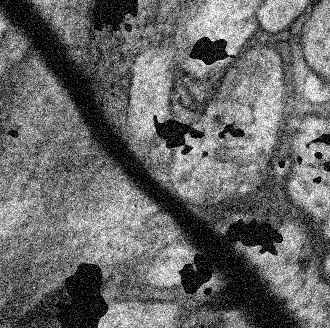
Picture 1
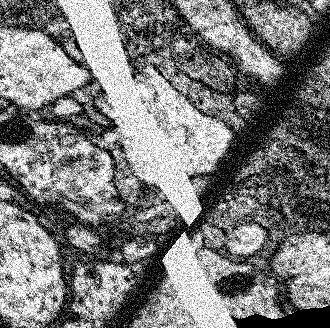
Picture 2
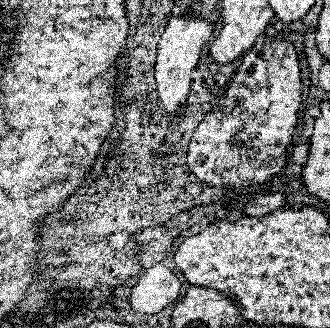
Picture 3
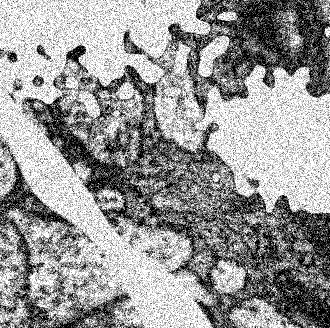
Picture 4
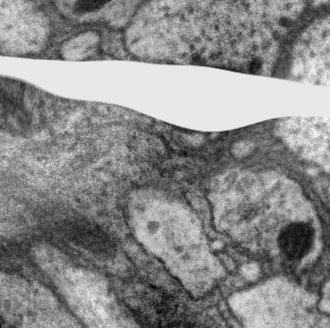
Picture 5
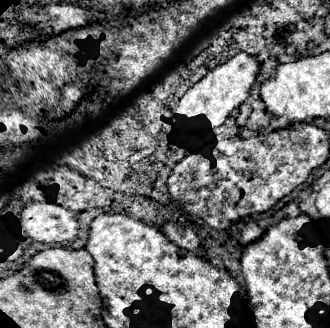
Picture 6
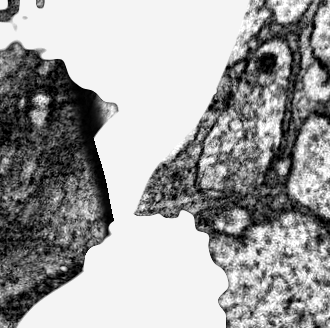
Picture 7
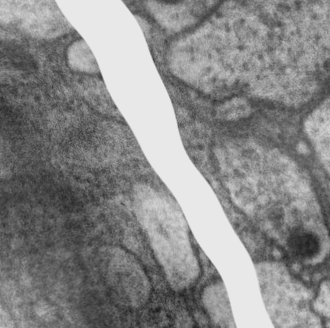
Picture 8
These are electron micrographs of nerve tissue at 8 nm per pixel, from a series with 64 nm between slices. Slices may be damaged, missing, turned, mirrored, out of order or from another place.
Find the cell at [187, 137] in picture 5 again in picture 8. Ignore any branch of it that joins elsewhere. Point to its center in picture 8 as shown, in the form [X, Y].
[235, 109]

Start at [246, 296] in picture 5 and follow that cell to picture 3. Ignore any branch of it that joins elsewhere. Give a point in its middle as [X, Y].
[245, 12]

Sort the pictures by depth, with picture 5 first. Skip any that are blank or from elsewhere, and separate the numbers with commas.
5, 2, 4, 8, 7, 6, 1, 3

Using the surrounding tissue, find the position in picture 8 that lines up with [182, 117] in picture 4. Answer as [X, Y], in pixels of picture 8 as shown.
[153, 210]

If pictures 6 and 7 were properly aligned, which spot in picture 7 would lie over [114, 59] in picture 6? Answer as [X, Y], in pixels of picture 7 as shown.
[43, 103]

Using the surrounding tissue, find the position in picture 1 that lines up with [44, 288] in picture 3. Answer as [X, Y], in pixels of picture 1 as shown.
[56, 277]

